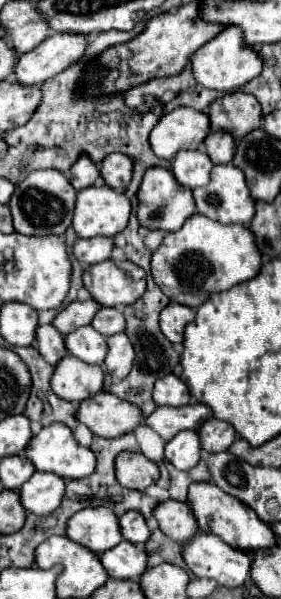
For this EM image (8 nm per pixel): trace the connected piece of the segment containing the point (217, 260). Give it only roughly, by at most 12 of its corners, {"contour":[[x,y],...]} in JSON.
{"contour":[[192,215],[152,253],[170,301],[200,307],[260,273],[246,225]]}

